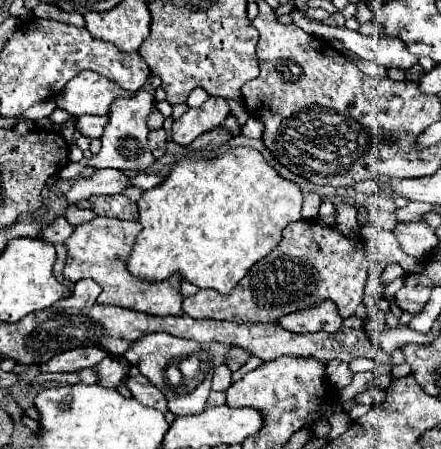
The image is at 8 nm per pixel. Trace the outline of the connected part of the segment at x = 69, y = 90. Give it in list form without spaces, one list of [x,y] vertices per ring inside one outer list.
[[[80,71],[70,83],[66,83],[62,93],[54,97],[54,103],[74,117],[106,115],[116,97],[132,97],[132,93],[100,73]]]

